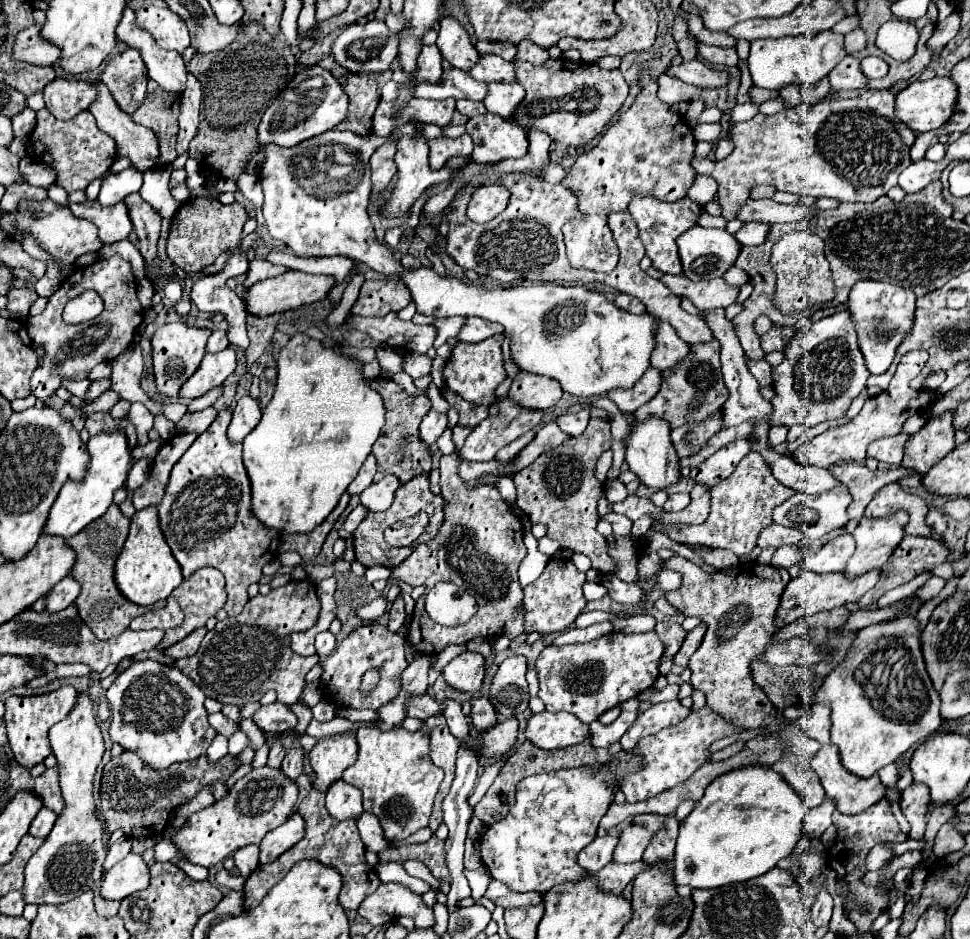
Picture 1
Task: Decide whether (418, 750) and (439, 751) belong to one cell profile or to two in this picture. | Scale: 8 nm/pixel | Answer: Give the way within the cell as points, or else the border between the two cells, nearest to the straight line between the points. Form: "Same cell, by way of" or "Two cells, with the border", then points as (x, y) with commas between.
Two cells, with the border (429, 736), (429, 757), (443, 771), (443, 780), (435, 797), (430, 820)

